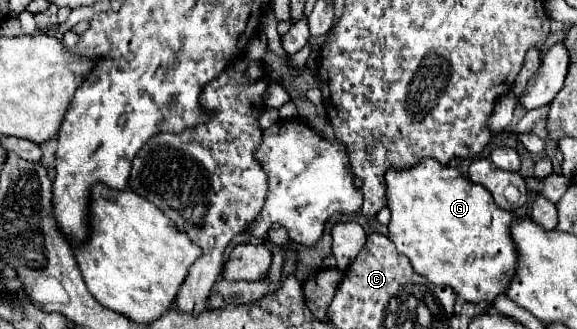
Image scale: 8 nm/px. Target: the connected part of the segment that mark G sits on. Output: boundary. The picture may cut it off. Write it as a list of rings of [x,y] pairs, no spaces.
[[[423,159],[411,169],[387,171],[387,207],[391,209],[389,233],[401,255],[407,255],[413,269],[435,285],[449,285],[461,299],[469,303],[487,303],[489,307],[499,295],[505,295],[515,269],[517,249],[511,239],[511,225],[519,221],[519,215],[495,205],[491,193],[477,183],[461,177],[453,167],[445,167],[435,159]]]

